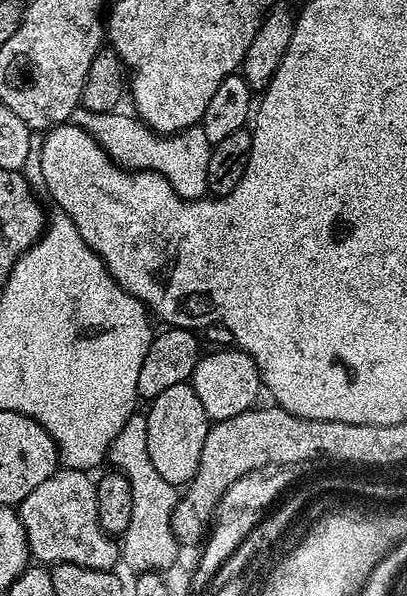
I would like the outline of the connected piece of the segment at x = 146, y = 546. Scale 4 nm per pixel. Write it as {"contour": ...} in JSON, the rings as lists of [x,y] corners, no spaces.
{"contour":[[[136,412],[126,420],[125,426],[121,428],[121,432],[117,434],[117,438],[111,443],[110,453],[113,455],[113,460],[115,456],[116,464],[114,465],[122,471],[129,472],[130,489],[133,492],[133,509],[130,514],[129,526],[123,532],[119,544],[120,559],[124,566],[126,564],[135,574],[153,571],[166,572],[165,570],[169,569],[178,560],[179,551],[181,551],[181,545],[171,530],[172,510],[175,509],[179,492],[176,485],[165,481],[165,478],[154,469],[153,462],[149,459],[146,415]]]}

